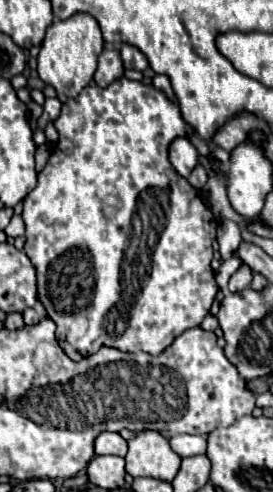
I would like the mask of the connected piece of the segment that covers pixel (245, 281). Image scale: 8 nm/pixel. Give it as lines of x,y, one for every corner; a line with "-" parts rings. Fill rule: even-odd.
242,263
240,269
230,277
230,285
228,285
228,289
230,289
232,293
236,293
236,291
242,291
242,289
250,287
250,283
252,283
252,275
254,275
254,271
252,271
246,263

